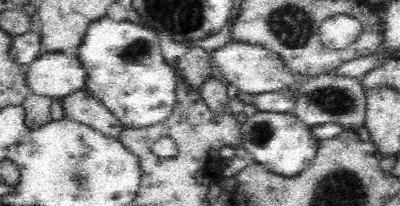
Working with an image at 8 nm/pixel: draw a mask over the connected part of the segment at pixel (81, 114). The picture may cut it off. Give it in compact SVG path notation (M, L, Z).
M87 89L68 94L63 98L63 106L68 119L90 125L102 133L111 134L112 137L117 137L120 133L123 125L121 119L102 99L98 99Z

